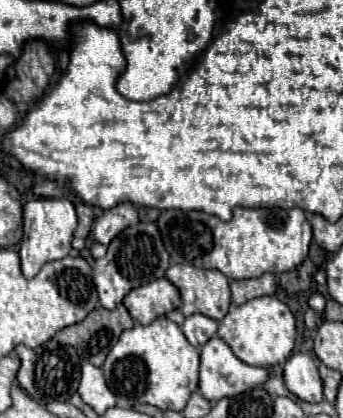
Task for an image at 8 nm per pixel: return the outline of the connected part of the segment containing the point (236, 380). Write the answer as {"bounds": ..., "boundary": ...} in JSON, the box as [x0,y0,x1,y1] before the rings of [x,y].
{"bounds":[199,336,269,402],"boundary":[[[213,336],[207,344],[203,344],[201,348],[201,368],[199,368],[199,392],[211,400],[217,402],[221,398],[227,396],[237,396],[239,392],[247,392],[253,386],[259,386],[267,380],[269,370],[267,368],[257,368],[257,366],[249,366],[245,362],[241,362],[233,350],[219,338]]]}

